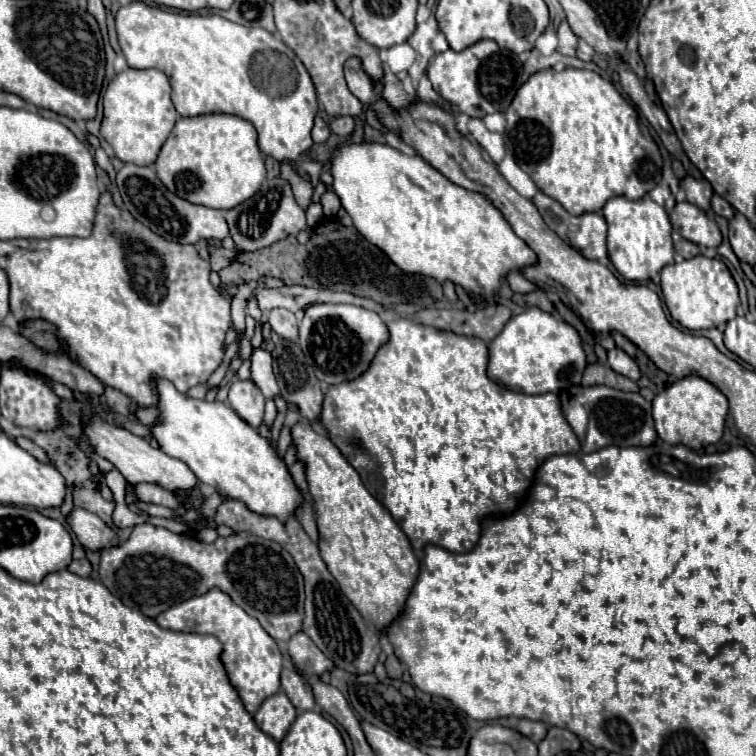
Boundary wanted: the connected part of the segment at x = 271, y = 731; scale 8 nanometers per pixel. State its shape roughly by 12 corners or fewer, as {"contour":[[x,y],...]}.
{"contour":[[284,691],[268,697],[254,713],[256,725],[282,739],[296,719]]}

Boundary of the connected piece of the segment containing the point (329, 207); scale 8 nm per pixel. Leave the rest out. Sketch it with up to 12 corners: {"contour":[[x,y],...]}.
{"contour":[[326,191],[320,201],[324,215],[334,217],[340,199],[334,191]]}

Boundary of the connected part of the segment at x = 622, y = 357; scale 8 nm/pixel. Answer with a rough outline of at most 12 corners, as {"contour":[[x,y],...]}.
{"contour":[[622,349],[608,351],[616,373],[638,381],[640,369]]}

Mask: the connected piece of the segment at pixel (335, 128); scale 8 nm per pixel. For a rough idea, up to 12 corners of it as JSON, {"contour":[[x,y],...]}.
{"contour":[[336,117],[330,129],[338,137],[348,137],[354,131],[352,117]]}

